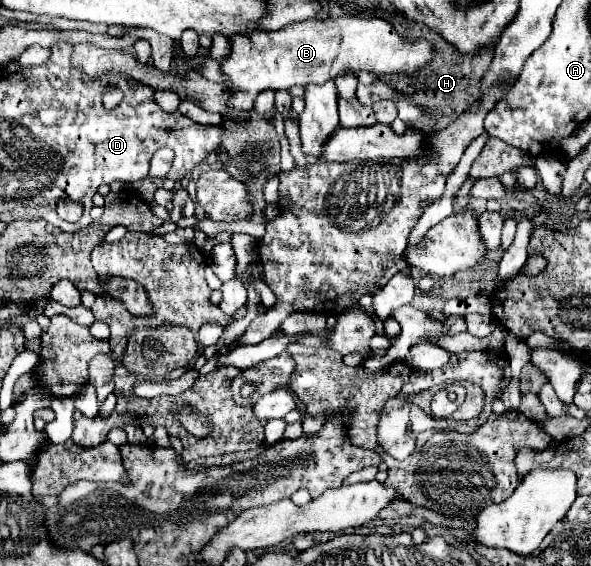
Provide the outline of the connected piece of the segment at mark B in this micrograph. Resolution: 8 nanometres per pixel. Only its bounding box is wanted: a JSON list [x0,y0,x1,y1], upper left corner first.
[221,18,435,110]

